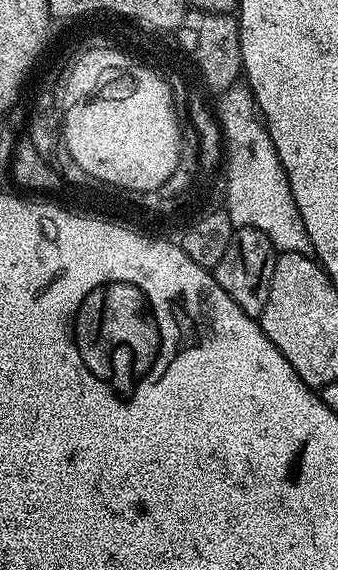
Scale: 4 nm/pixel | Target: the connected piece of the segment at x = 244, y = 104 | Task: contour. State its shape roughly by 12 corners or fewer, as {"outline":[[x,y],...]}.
{"outline":[[246,86],[218,123],[230,222],[312,256],[286,170]]}

